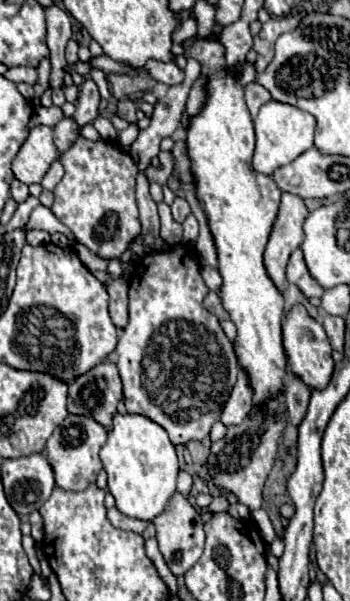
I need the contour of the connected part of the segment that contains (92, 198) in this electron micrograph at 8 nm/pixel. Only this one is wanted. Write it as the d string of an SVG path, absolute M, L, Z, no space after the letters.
M80 136L68 152L60 154L60 162L66 174L54 188L52 214L96 256L104 260L120 258L128 244L140 234L140 218L134 196L138 168L134 160L110 142L92 142Z

